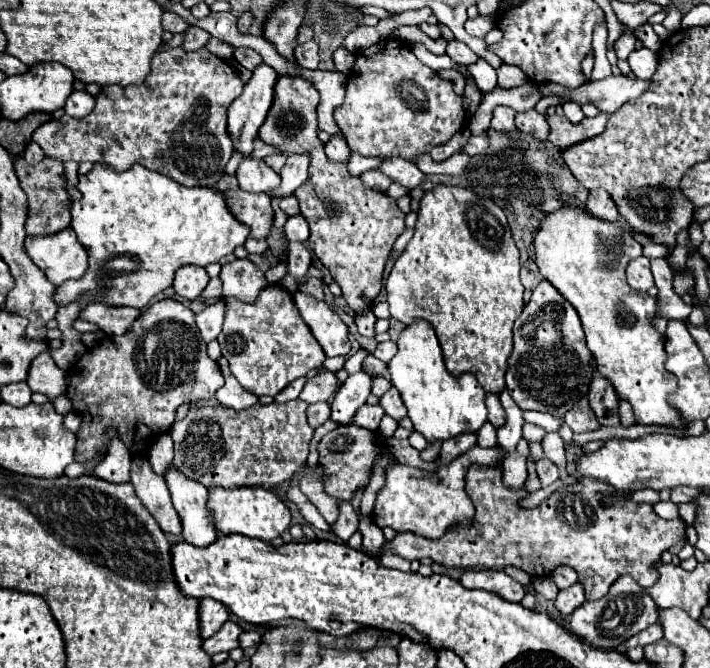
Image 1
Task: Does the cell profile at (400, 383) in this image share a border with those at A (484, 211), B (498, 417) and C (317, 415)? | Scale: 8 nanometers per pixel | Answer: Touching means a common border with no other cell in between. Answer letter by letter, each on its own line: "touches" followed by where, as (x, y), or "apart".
A: touches (442, 354)
B: touches (486, 406)
C: apart

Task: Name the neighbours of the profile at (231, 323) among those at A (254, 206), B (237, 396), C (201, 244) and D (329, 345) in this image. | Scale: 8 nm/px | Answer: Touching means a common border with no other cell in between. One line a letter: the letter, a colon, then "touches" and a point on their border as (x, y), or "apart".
A: apart
B: touches (236, 378)
C: apart
D: touches (308, 326)

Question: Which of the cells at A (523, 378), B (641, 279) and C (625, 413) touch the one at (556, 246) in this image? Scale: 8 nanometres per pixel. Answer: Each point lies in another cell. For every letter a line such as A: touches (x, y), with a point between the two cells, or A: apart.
A: touches (574, 310)
B: touches (626, 277)
C: touches (631, 407)

